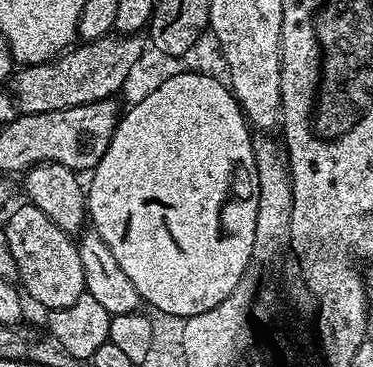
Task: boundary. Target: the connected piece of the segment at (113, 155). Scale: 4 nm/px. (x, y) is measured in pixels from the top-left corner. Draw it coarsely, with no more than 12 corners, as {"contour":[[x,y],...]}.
{"contour":[[170,75],[86,214],[178,321],[240,285],[264,180],[225,82]]}

